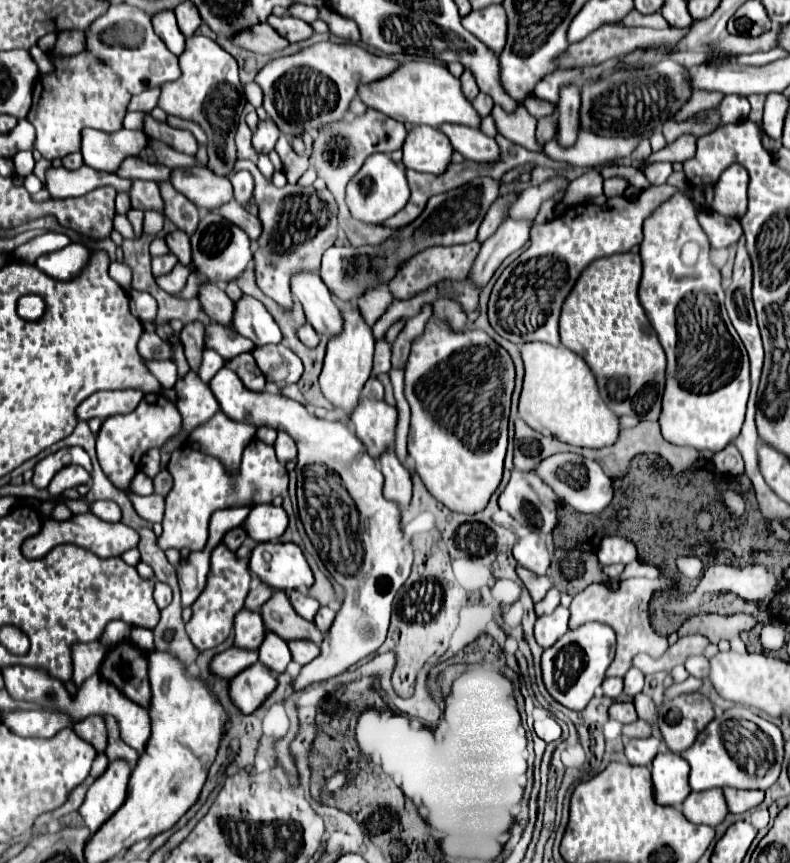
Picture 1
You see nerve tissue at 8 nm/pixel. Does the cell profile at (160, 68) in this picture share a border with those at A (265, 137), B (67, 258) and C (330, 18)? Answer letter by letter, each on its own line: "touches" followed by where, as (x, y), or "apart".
A: apart
B: apart
C: apart

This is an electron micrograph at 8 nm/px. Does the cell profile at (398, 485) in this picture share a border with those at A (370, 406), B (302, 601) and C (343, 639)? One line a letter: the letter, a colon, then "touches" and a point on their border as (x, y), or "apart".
A: touches (383, 450)
B: apart
C: touches (383, 486)

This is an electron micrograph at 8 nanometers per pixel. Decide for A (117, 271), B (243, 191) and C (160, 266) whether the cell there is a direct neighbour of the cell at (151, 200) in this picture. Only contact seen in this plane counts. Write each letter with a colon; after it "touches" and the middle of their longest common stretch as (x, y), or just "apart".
A: apart
B: apart
C: apart

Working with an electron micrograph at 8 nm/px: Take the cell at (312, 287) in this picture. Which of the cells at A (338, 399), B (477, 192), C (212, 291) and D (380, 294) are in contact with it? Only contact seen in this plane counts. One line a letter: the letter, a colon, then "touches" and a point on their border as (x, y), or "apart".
A: touches (342, 324)
B: touches (326, 285)
C: apart
D: apart

